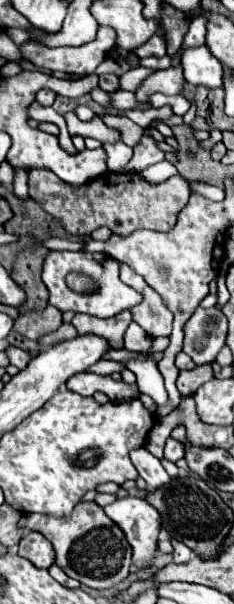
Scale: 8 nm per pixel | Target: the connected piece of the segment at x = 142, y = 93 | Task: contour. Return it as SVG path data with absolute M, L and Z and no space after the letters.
M181 65L169 67L169 69L155 71L153 75L149 75L143 81L143 85L137 89L137 99L139 101L149 101L147 97L155 91L165 93L165 95L181 95L183 87L185 87L185 79L183 79Z

